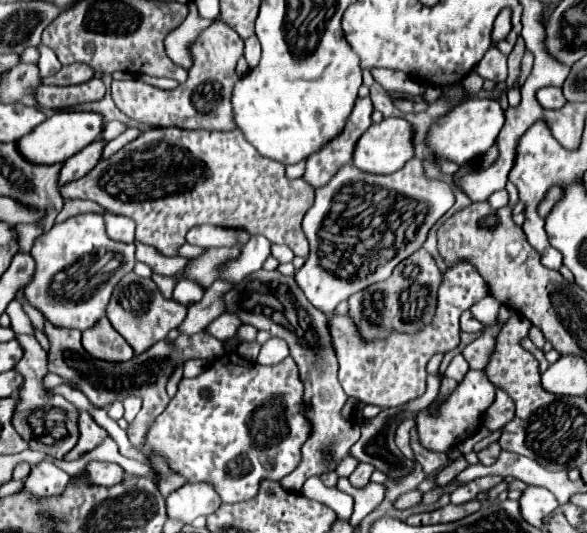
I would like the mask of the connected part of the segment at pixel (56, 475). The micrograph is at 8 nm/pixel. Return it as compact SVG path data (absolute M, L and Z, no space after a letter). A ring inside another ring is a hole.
M40 462L38 466L32 468L24 490L38 494L38 496L48 496L48 494L60 494L64 492L70 476L56 468L52 462Z

